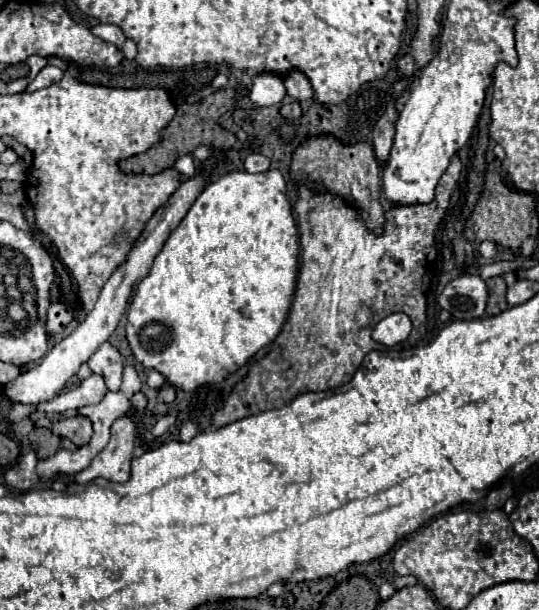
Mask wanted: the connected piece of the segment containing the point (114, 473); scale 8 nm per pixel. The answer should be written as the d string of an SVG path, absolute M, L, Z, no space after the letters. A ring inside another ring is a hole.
M129 415L119 417L111 425L111 441L107 443L107 447L91 461L87 469L77 473L73 479L77 483L89 483L97 477L105 477L117 483L127 481L131 473L135 437L137 437L137 427L131 421L131 417Z

